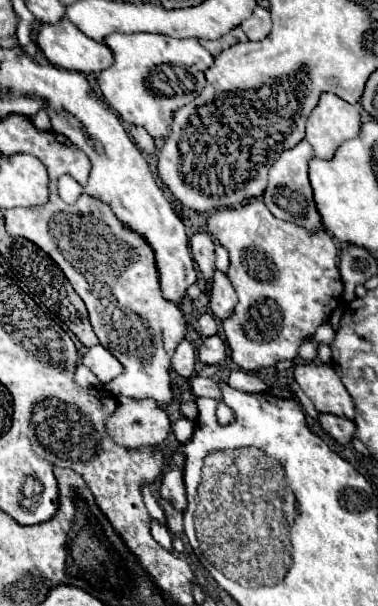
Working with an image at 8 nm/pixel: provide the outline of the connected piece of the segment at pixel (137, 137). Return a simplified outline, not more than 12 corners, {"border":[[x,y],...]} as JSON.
{"border":[[130,125],[128,133],[142,151],[154,151],[152,139],[142,127]]}

